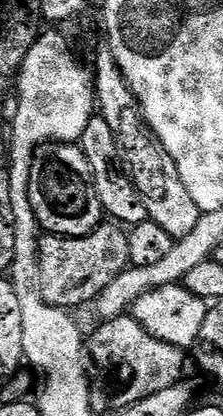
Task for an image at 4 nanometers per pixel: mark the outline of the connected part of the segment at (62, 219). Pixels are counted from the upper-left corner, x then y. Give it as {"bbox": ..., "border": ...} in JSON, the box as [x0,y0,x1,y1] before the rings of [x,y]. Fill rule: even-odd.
{"bbox":[30,143,104,239],"border":[[[43,143],[36,149],[30,174],[30,200],[38,226],[51,235],[78,239],[103,222],[104,212],[92,177],[92,165],[78,143]]]}

